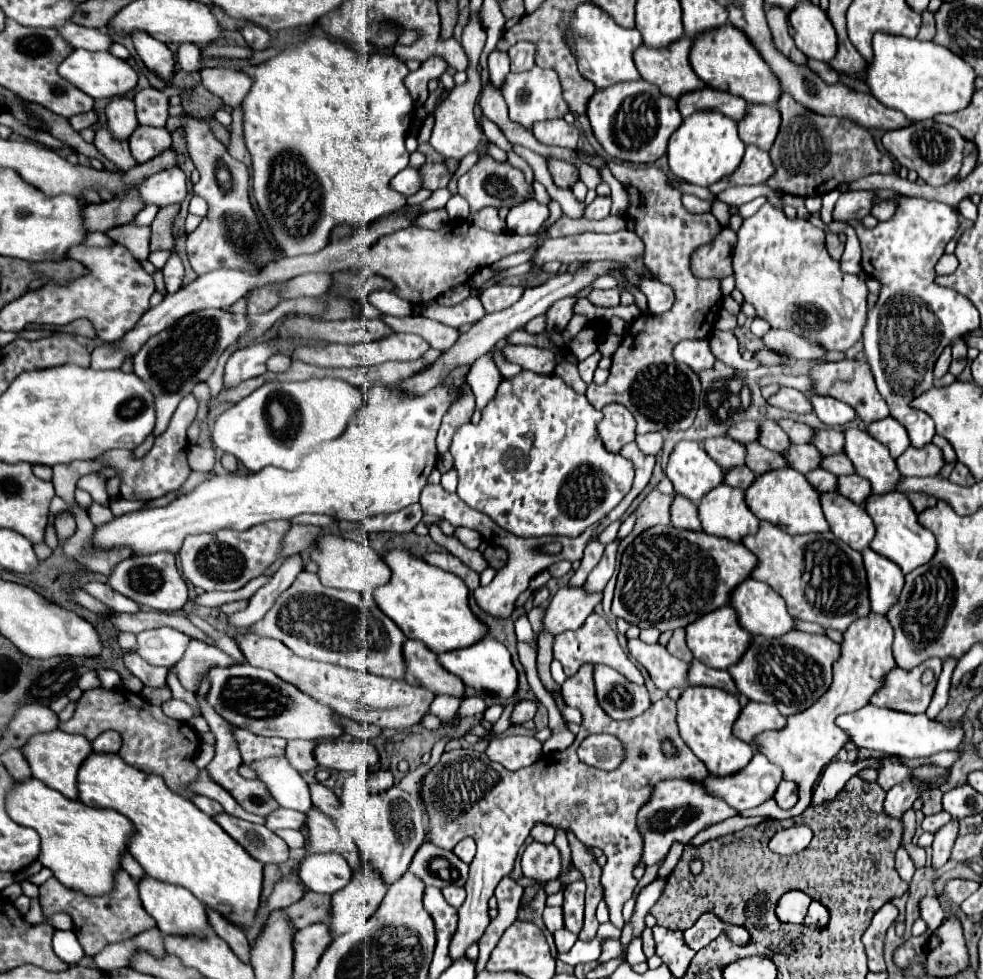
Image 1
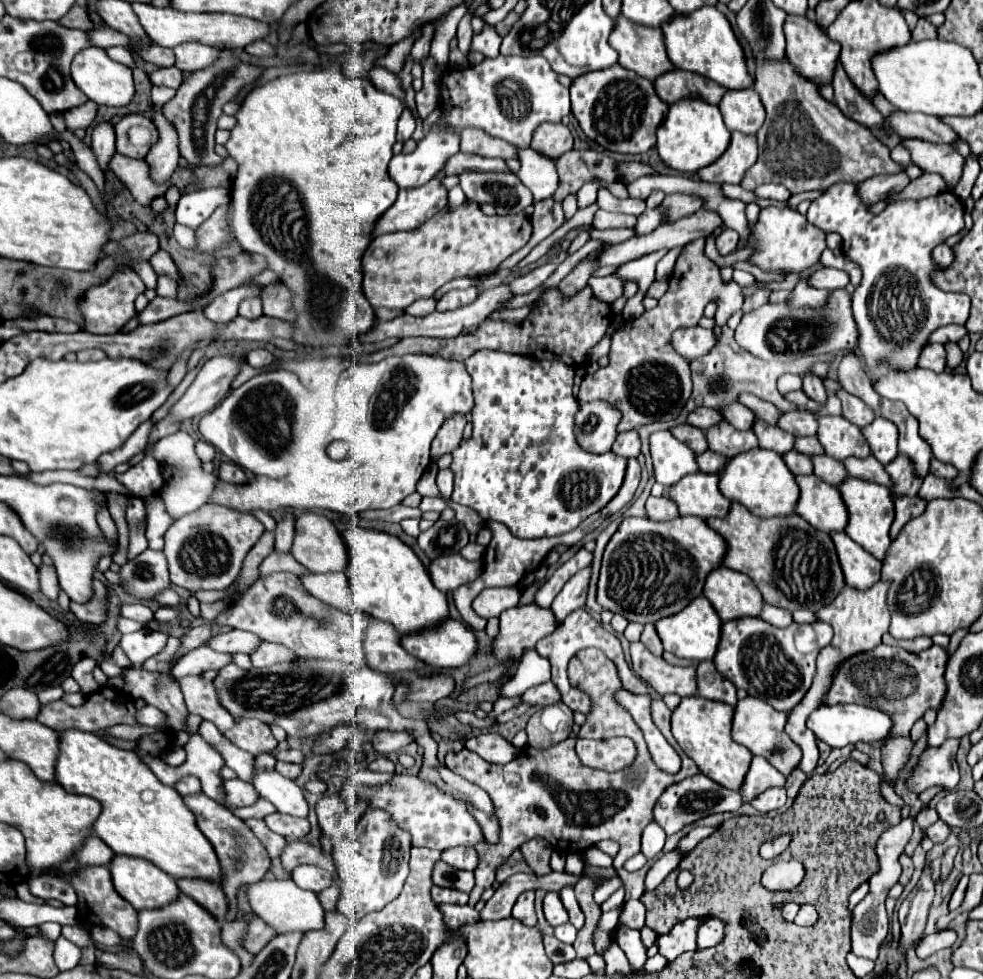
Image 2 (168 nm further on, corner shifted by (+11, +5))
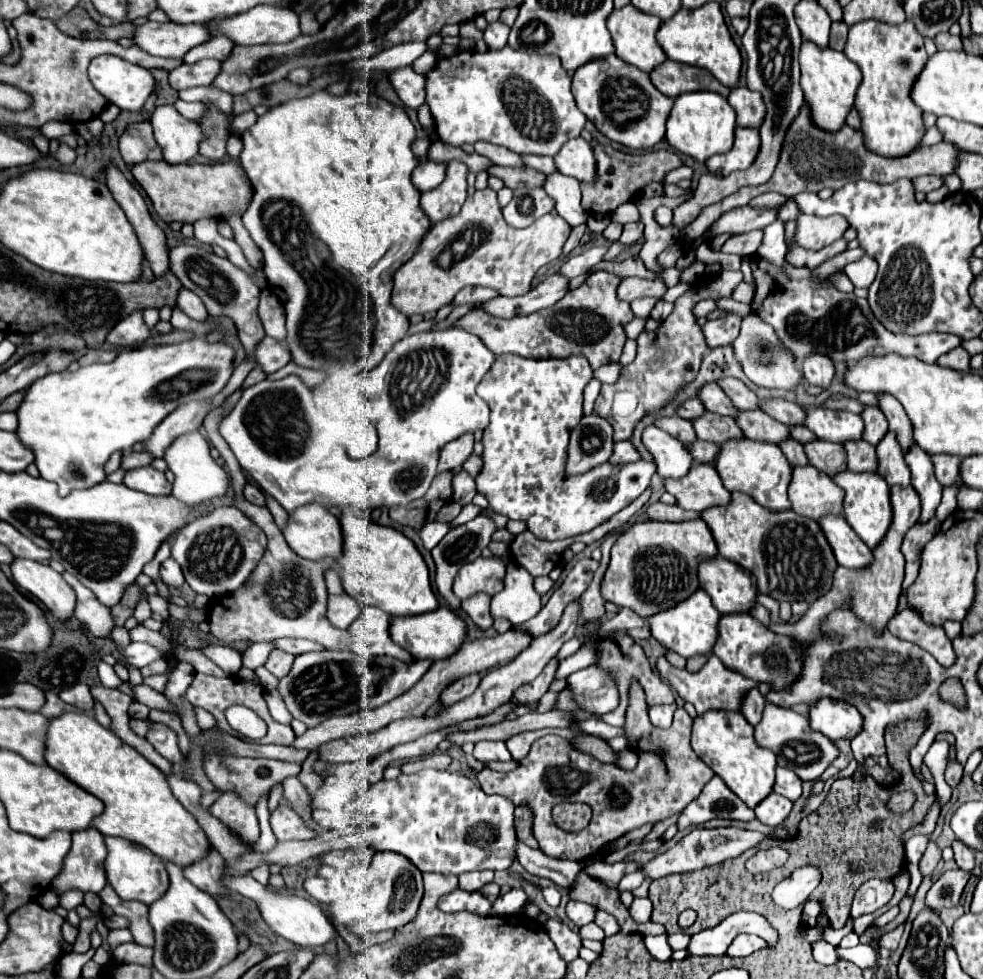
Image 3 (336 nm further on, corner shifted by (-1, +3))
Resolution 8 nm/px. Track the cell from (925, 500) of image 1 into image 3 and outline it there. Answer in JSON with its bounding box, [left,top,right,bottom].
[902,517,940,589]

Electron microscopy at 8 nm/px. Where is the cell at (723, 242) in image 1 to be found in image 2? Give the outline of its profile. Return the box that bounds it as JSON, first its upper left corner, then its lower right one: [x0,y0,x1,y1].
[716,229,738,255]

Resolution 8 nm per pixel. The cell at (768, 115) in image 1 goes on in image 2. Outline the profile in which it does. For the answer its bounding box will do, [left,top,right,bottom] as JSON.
[718,87,764,135]

